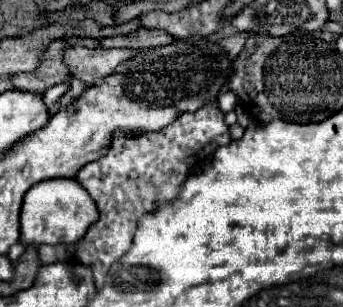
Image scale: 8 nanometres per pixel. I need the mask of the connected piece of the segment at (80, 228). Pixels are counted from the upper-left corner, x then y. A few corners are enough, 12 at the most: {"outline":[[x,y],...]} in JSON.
{"outline":[[74,179],[40,181],[24,197],[20,241],[76,243],[96,223]]}

